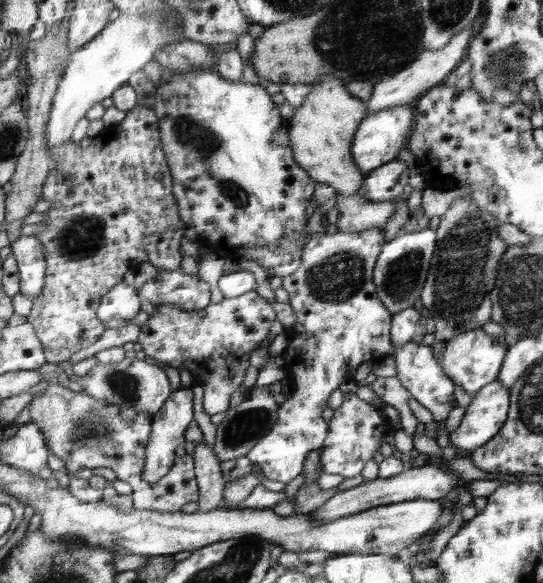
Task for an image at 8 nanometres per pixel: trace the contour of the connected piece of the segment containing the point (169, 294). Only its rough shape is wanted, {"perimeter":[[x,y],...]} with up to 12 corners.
{"perimeter":[[162,271],[138,291],[153,305],[205,310],[212,288],[197,275]]}

